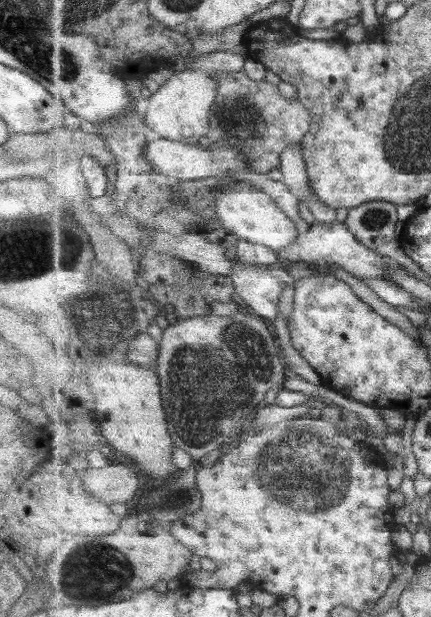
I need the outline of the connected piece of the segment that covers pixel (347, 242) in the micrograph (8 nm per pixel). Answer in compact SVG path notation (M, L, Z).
M337 221L333 224L316 222L309 232L300 234L299 239L291 247L281 249L278 253L281 260L286 259L291 262L299 260L313 263L321 260L328 264L335 262L361 279L385 277L385 273L389 271L389 264L383 258L384 255L361 243L356 235L350 231L346 222Z

